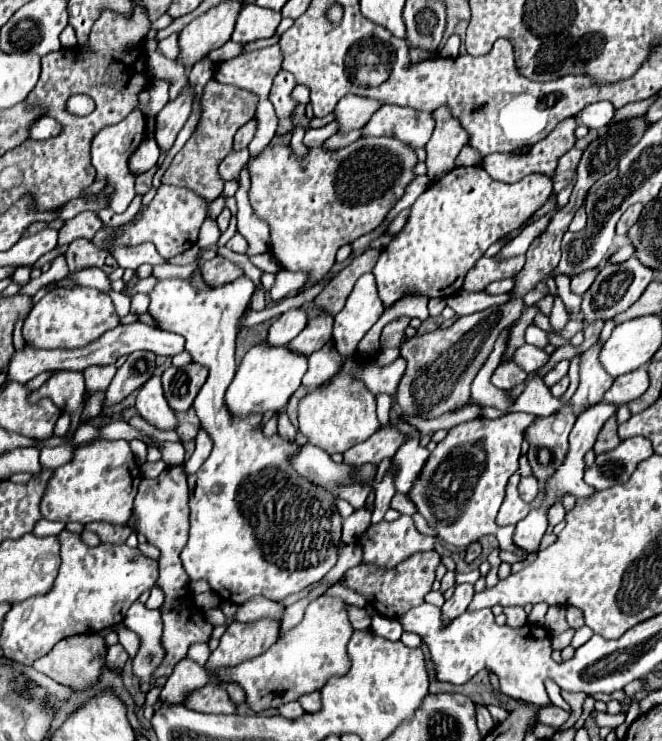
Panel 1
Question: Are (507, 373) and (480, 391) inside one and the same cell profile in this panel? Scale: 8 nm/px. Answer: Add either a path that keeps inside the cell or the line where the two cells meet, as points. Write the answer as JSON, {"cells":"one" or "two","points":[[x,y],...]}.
{"cells":"two","points":[[502,362],[497,367],[497,369],[495,369],[495,372],[492,374],[491,383],[495,387],[507,391]]}

